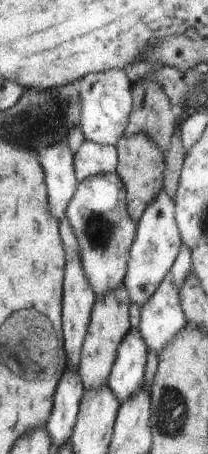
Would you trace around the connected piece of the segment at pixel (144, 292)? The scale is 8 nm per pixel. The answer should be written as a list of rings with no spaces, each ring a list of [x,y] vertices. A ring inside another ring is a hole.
[[[160,191],[158,198],[146,208],[137,222],[135,239],[129,250],[124,286],[128,289],[133,303],[142,308],[150,300],[174,266],[182,244],[182,234],[175,220],[175,200],[166,191]]]

